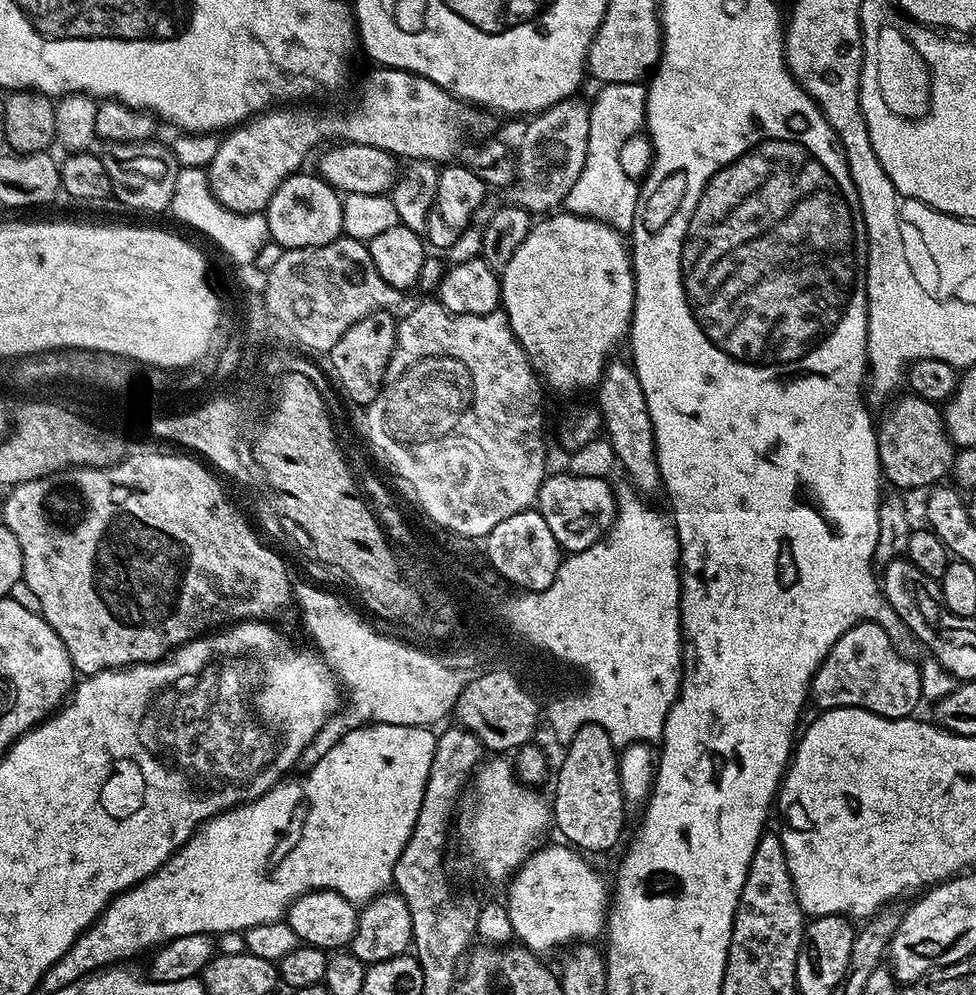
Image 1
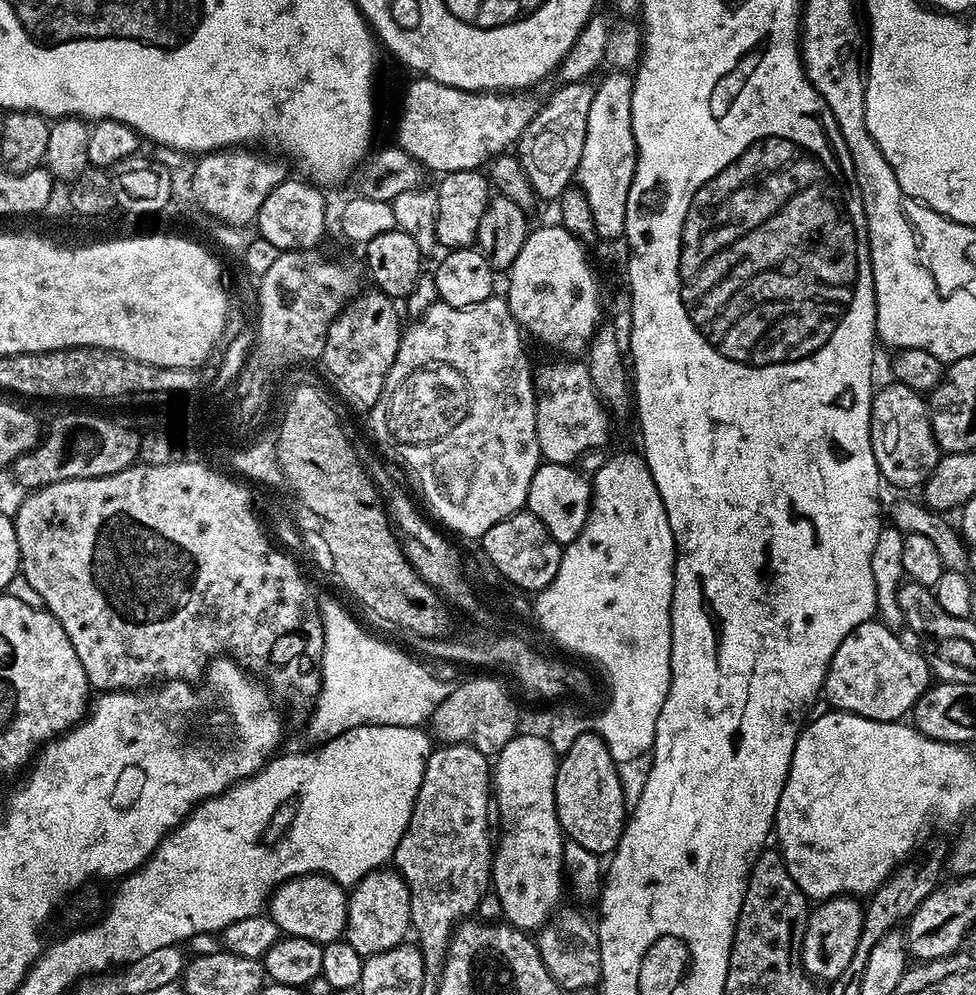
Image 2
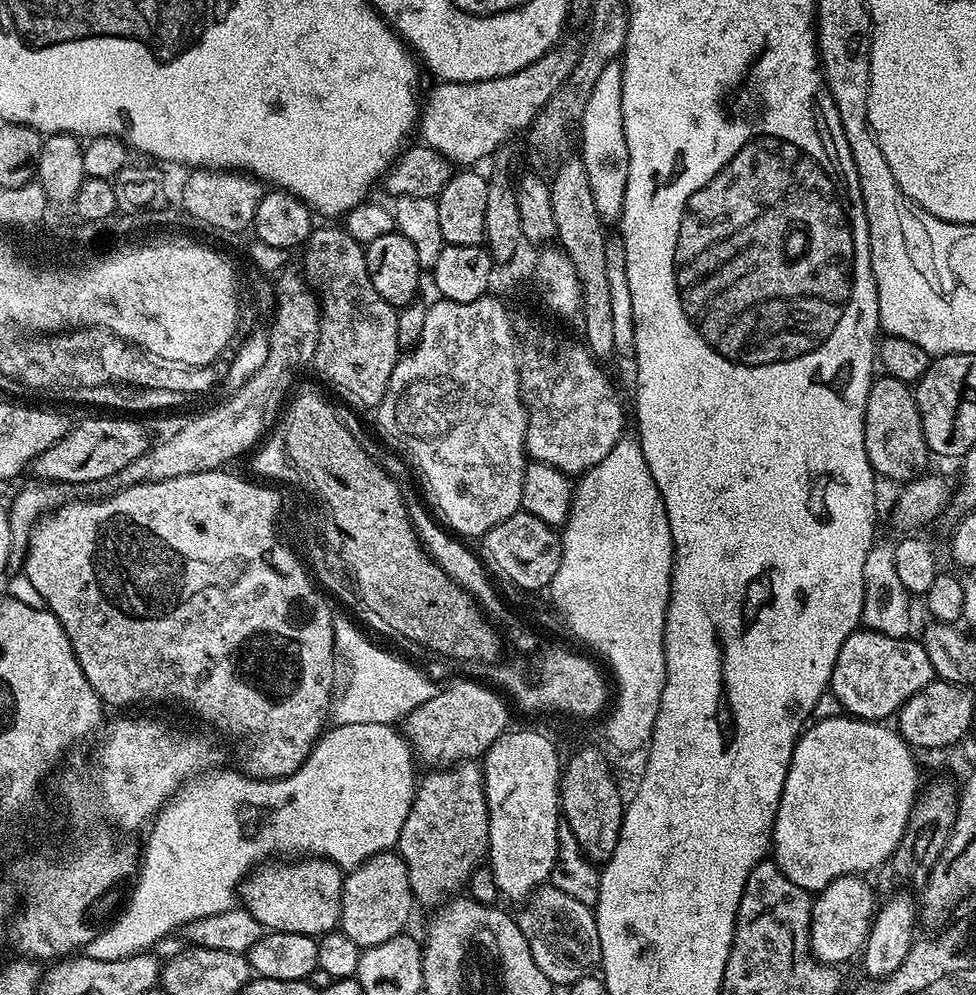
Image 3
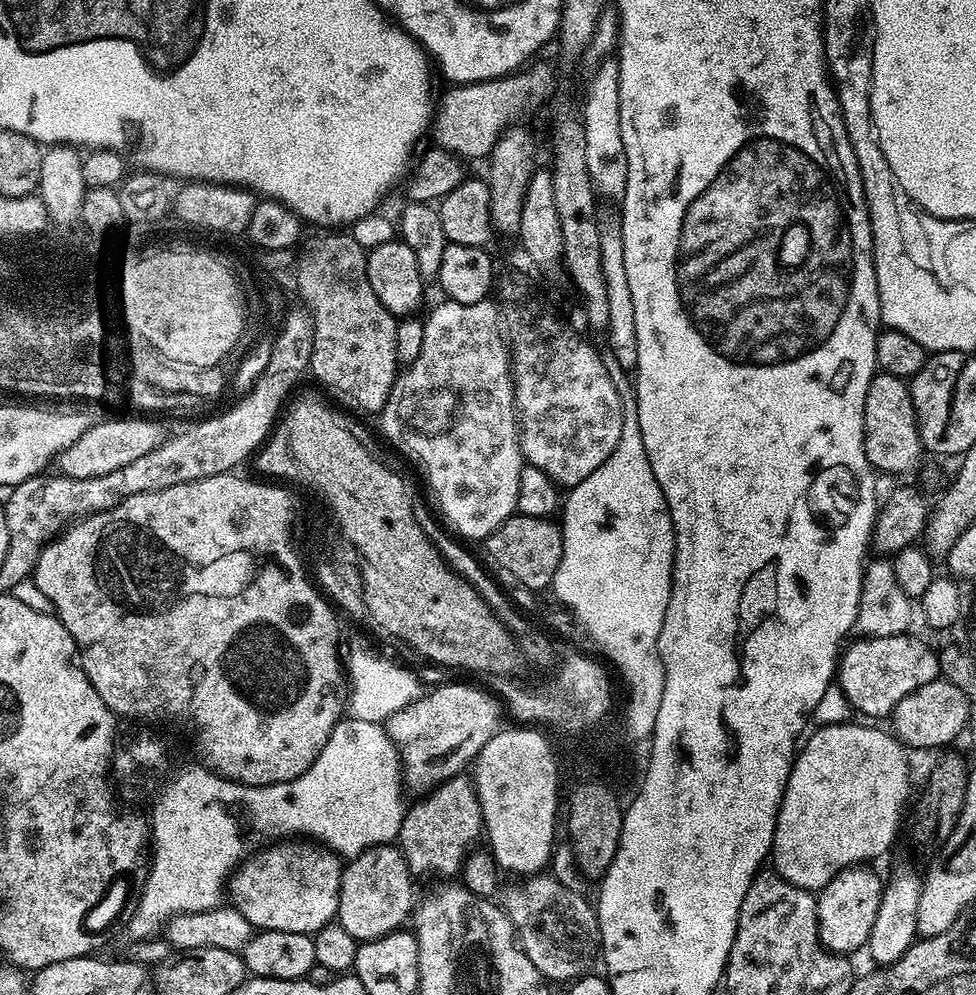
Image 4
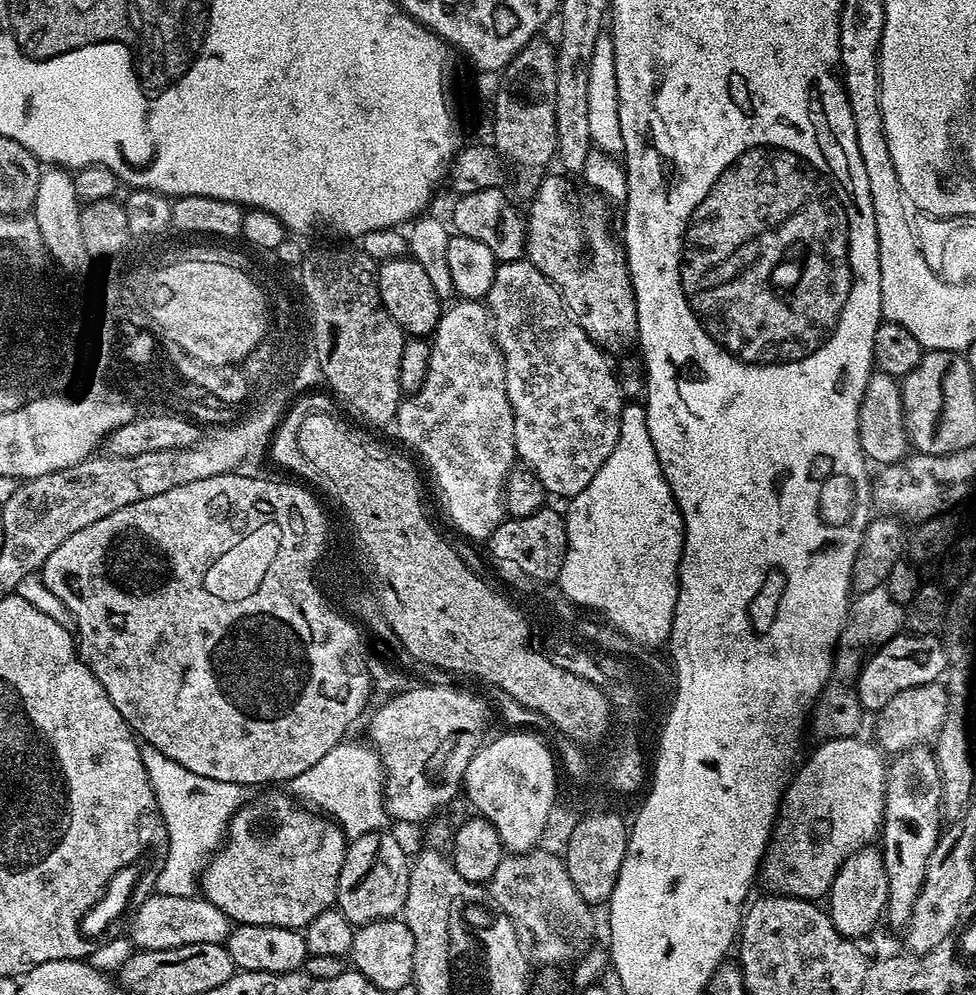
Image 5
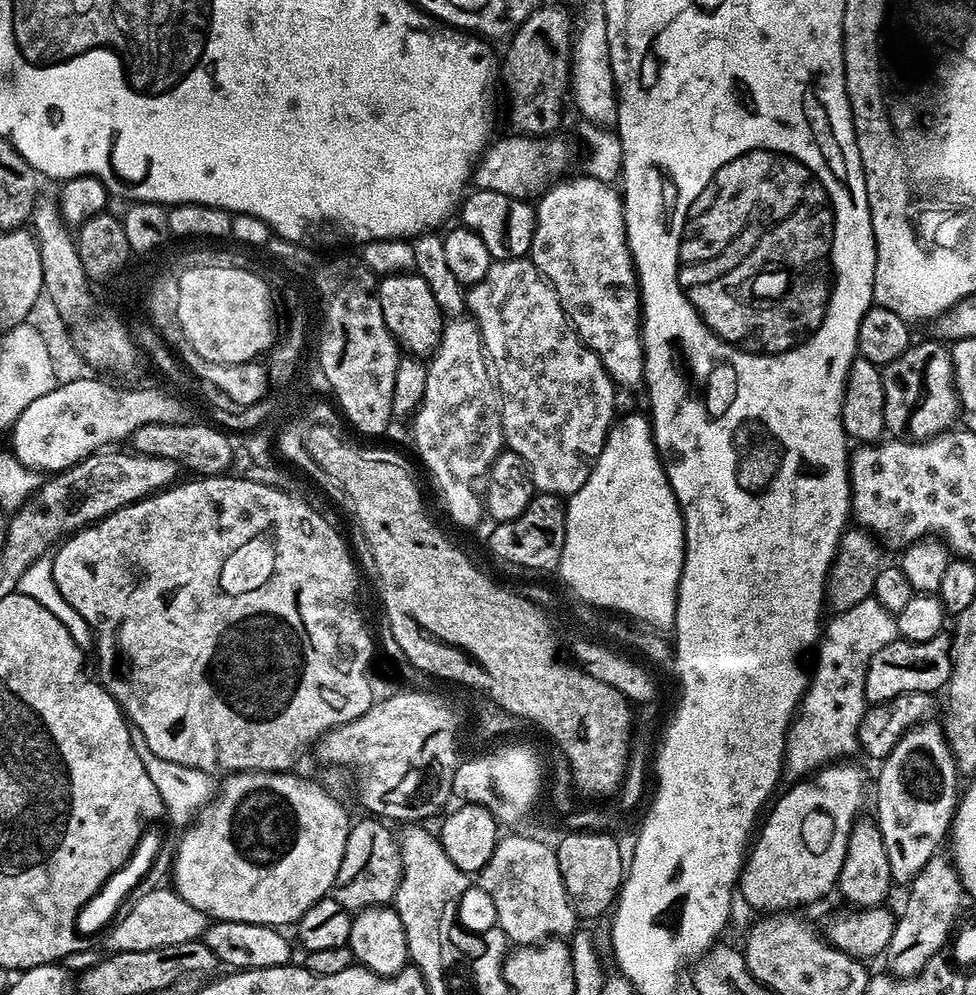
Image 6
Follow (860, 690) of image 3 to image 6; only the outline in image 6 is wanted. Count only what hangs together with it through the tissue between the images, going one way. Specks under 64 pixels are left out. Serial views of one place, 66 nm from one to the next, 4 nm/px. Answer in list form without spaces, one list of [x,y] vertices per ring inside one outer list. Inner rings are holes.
[[[935,636],[930,642],[910,642],[897,639],[890,646],[882,646],[866,672],[864,699],[869,705],[880,704],[907,692],[939,693],[948,683],[952,670],[952,641],[947,636]]]

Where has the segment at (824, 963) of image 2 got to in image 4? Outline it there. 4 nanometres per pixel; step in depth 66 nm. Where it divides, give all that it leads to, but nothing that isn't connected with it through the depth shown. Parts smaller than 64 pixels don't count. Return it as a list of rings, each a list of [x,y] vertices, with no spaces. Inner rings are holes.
[[[853,866],[843,868],[826,887],[819,889],[816,896],[816,913],[820,923],[820,940],[830,952],[853,954],[865,947],[870,938],[870,930],[874,930],[874,917],[878,915],[878,906],[882,902],[884,880],[876,872],[871,872],[868,866]]]

